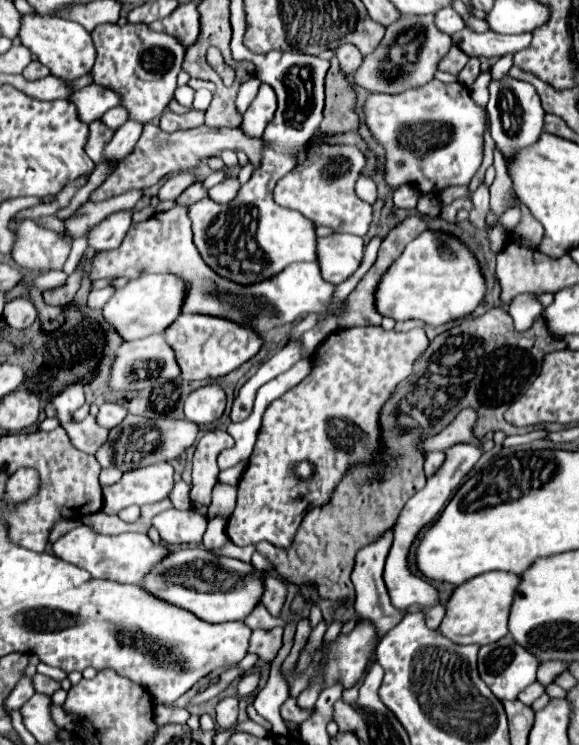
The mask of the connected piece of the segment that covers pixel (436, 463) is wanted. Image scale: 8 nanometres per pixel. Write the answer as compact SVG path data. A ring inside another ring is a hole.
M428 452L426 460L424 460L424 472L426 476L434 476L434 472L440 468L440 464L444 462L444 452Z

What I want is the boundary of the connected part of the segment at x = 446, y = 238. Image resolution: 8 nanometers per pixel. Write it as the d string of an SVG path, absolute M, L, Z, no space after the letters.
M424 230L388 268L376 290L376 308L396 320L418 318L432 326L470 316L486 298L486 276L476 254L454 234Z

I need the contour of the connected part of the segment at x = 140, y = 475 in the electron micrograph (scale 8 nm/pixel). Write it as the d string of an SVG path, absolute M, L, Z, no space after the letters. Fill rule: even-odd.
M168 462L152 464L148 468L136 468L124 472L122 480L104 486L104 514L118 514L124 504L142 504L142 502L158 502L168 496L172 490L172 466Z

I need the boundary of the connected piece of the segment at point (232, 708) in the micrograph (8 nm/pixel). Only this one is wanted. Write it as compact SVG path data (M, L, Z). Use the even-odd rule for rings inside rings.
M224 698L216 704L216 722L222 728L232 728L238 716L238 698Z

